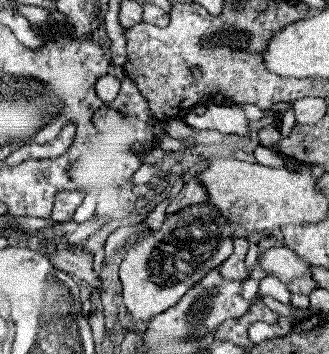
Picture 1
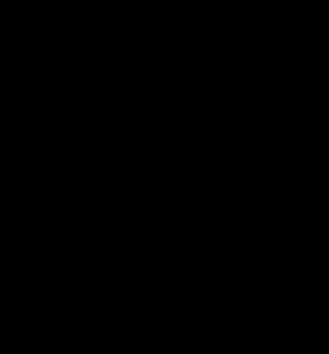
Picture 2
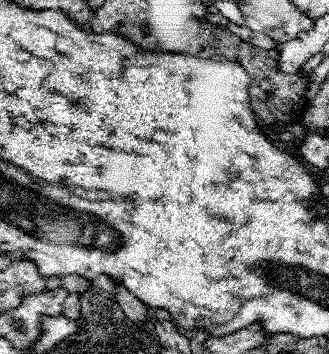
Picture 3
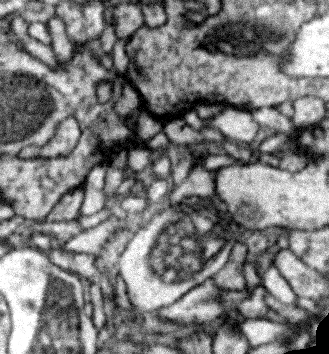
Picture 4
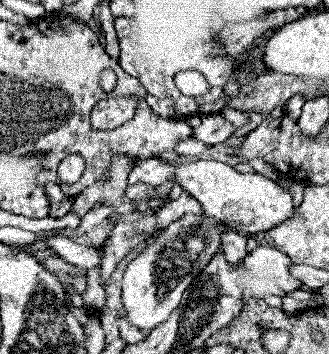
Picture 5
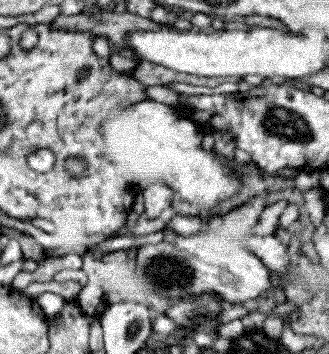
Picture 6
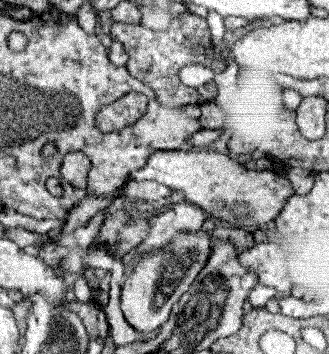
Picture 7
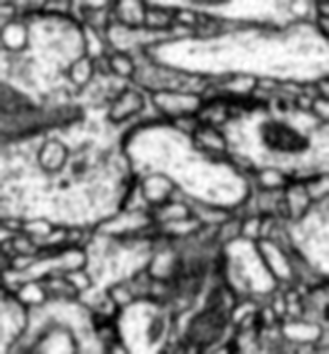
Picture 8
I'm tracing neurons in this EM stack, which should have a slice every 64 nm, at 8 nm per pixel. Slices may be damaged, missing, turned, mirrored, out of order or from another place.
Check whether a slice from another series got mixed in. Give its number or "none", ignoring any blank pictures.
3

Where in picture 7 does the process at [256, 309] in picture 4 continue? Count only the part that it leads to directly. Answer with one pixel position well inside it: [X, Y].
[212, 309]

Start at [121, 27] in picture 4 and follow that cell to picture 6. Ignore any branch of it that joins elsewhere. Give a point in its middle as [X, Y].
[134, 6]

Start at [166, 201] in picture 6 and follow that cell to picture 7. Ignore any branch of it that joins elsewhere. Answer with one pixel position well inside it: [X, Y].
[138, 191]

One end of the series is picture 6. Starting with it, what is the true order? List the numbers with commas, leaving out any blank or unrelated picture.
6, 8, 7, 5, 1, 4

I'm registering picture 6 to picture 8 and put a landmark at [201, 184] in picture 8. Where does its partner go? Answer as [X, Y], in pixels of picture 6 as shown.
[198, 189]

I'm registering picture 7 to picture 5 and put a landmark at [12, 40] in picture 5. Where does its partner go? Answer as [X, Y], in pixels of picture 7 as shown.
[8, 39]

